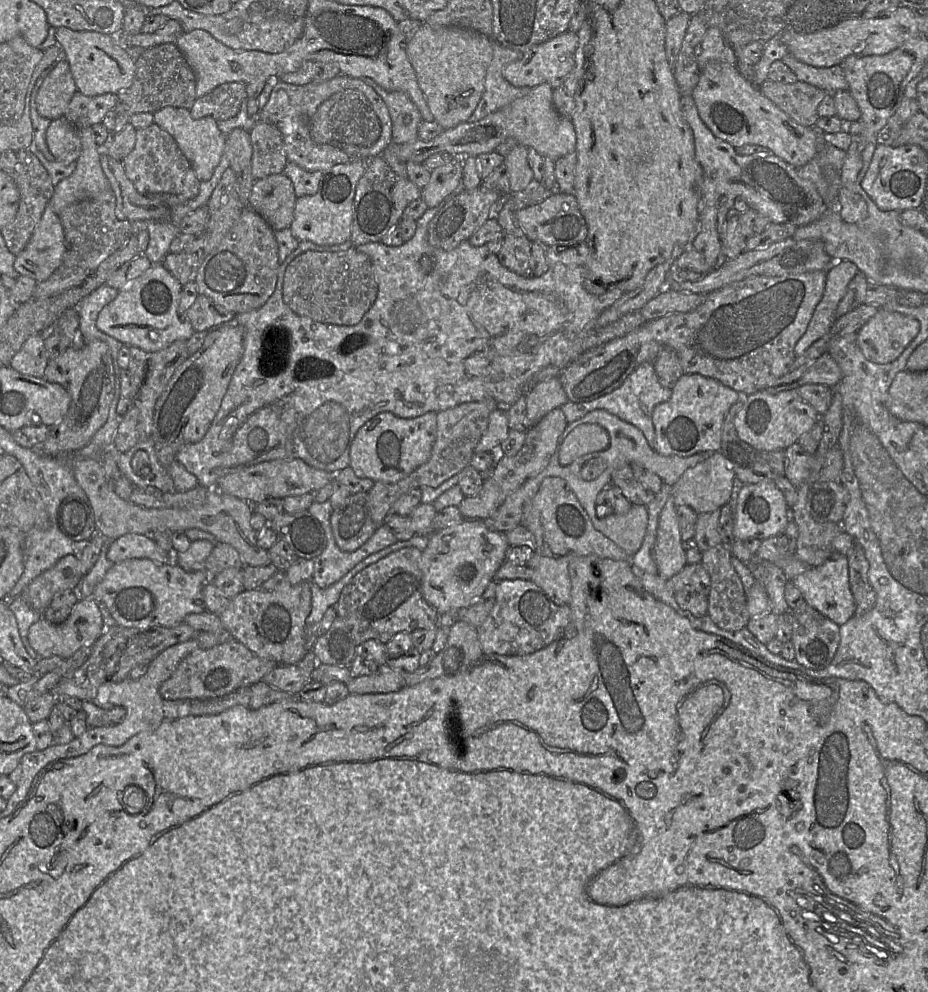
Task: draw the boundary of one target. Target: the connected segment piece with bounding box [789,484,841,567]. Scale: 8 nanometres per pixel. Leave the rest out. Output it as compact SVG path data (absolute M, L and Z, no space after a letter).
M803 484L797 492L795 504L789 509L789 518L797 526L794 555L811 567L832 557L832 541L841 532L841 525L833 522L816 522L806 510L806 497L811 485Z

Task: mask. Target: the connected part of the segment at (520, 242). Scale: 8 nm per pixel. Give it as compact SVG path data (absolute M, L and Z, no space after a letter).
M504 235L503 244L497 254L499 262L520 276L533 276L531 267L532 242L526 236Z

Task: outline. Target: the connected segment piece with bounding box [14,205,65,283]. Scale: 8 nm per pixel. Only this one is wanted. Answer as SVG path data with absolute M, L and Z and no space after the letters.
M47 205L27 245L16 256L14 268L20 275L39 283L61 265L64 253L65 237L60 217Z

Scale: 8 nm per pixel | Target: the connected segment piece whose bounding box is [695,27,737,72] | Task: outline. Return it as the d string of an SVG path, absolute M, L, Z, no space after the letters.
M709 27L700 45L695 48L699 72L705 64L712 60L737 64L737 57L730 42L717 27Z

